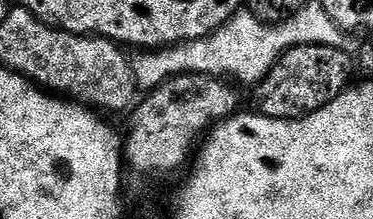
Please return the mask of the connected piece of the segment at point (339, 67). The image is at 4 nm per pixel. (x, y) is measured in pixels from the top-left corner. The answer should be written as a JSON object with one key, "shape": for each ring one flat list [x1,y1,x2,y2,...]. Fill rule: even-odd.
{"shape":[[320,43,289,49,275,62,273,69,269,69,265,78,254,84,254,110,270,119,302,119,321,109,352,82,349,56,347,51]]}

